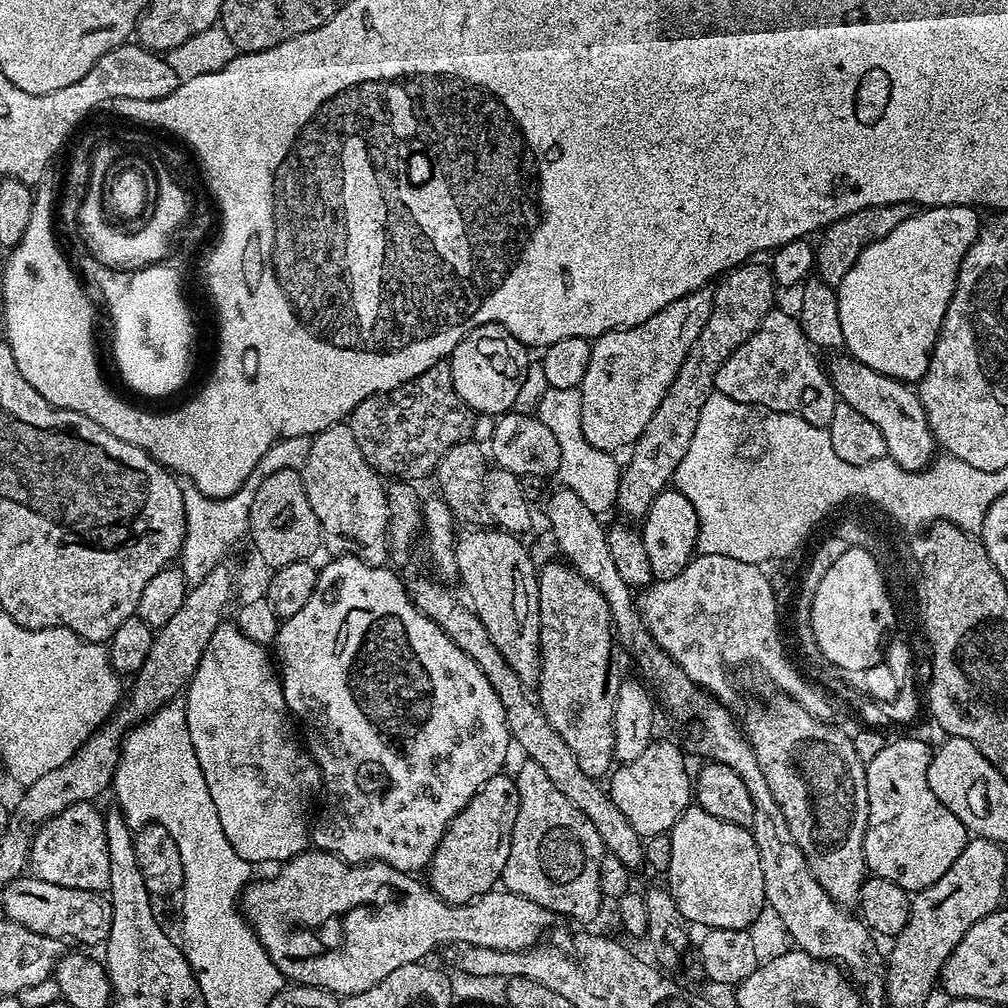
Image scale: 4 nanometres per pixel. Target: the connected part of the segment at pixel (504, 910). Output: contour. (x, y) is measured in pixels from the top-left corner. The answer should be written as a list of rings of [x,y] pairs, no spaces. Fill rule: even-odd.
[[[305,850],[294,858],[283,861],[275,869],[275,872],[276,876],[270,877],[269,880],[260,880],[258,882],[256,880],[244,888],[242,893],[242,915],[247,921],[247,925],[256,933],[266,954],[284,976],[285,981],[291,982],[293,985],[322,988],[331,992],[337,998],[362,994],[362,990],[370,990],[370,986],[378,986],[378,982],[382,982],[382,978],[386,978],[386,974],[394,974],[394,970],[398,970],[398,966],[421,963],[425,958],[428,958],[434,948],[438,948],[442,944],[452,944],[455,940],[458,942],[457,945],[460,946],[521,952],[524,948],[532,948],[535,944],[541,943],[543,936],[540,935],[551,926],[552,920],[554,921],[554,913],[542,906],[538,906],[538,902],[530,902],[530,898],[522,898],[522,894],[514,894],[507,890],[493,890],[481,896],[479,900],[472,900],[469,904],[453,906],[440,899],[423,879],[407,872],[400,872],[397,868],[384,863],[382,860],[353,864],[329,852]]]

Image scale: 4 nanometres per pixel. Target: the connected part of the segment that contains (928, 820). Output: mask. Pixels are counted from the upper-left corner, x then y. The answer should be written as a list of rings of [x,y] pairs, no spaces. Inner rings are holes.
[[[908,736],[905,740],[889,739],[888,745],[873,760],[866,764],[866,794],[868,795],[868,825],[864,835],[864,863],[867,871],[874,876],[881,876],[898,886],[902,886],[909,894],[921,892],[929,888],[962,854],[968,845],[970,833],[938,798],[934,798],[934,790],[930,790],[928,767],[932,761],[933,749],[928,748],[924,740],[915,740]]]

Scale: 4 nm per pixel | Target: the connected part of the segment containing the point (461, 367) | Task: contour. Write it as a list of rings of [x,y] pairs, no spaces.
[[[483,324],[470,330],[464,335],[462,342],[458,342],[448,360],[454,374],[454,390],[458,390],[458,398],[462,398],[462,402],[466,402],[473,413],[485,412],[491,418],[499,417],[516,403],[522,378],[526,378],[530,363],[528,356],[529,349],[500,324]]]

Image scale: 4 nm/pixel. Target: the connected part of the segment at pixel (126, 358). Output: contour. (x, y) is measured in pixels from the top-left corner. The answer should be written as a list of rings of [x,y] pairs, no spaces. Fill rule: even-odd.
[[[90,255],[81,256],[76,266],[85,287],[97,288],[110,305],[114,360],[125,384],[150,398],[164,398],[178,391],[190,370],[186,357],[192,348],[196,321],[190,304],[184,300],[181,273],[173,272],[168,264],[151,265],[131,272],[112,270]]]

